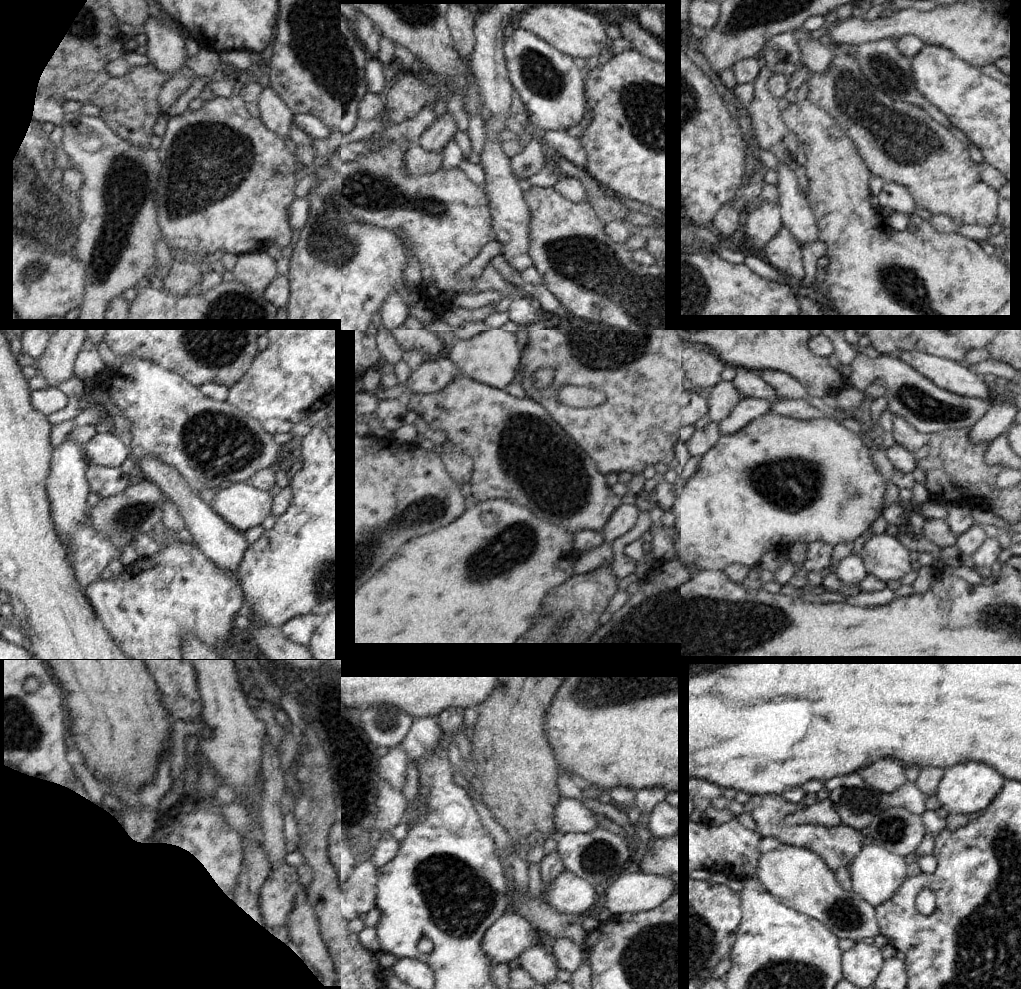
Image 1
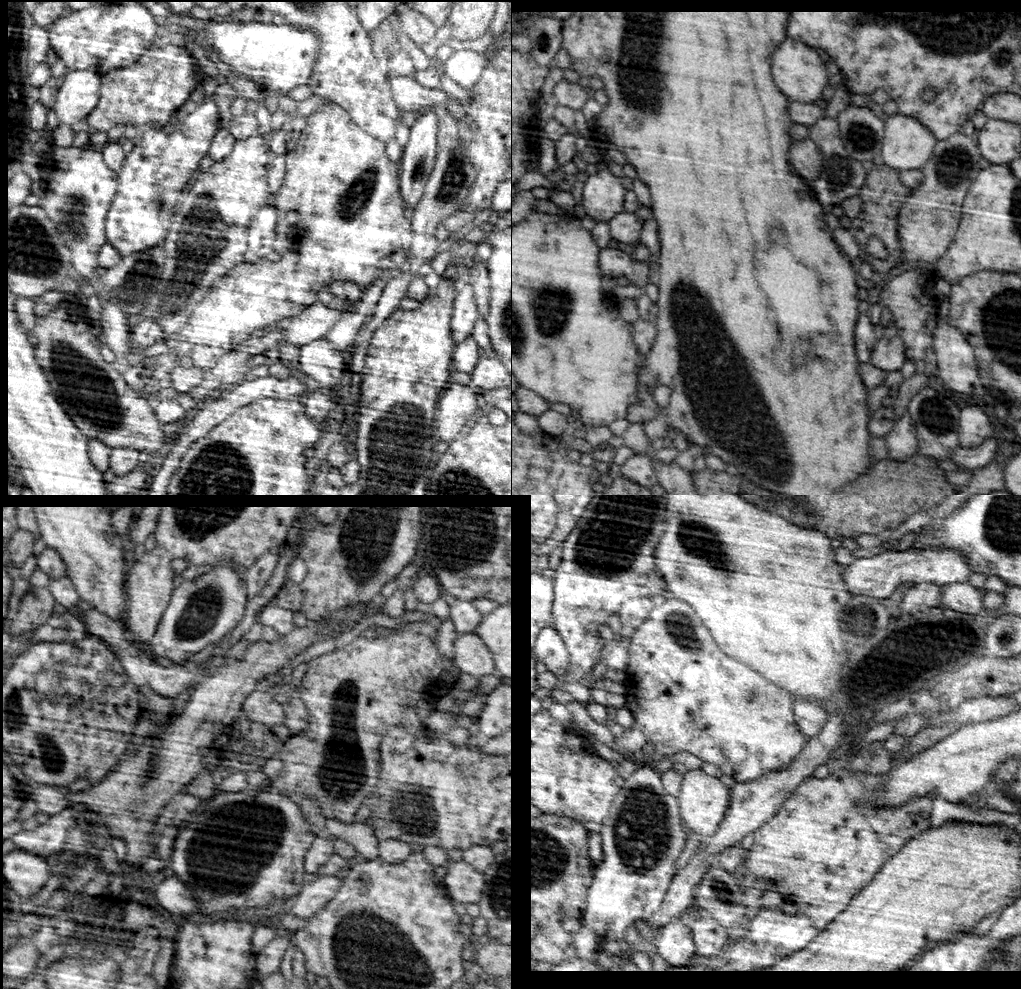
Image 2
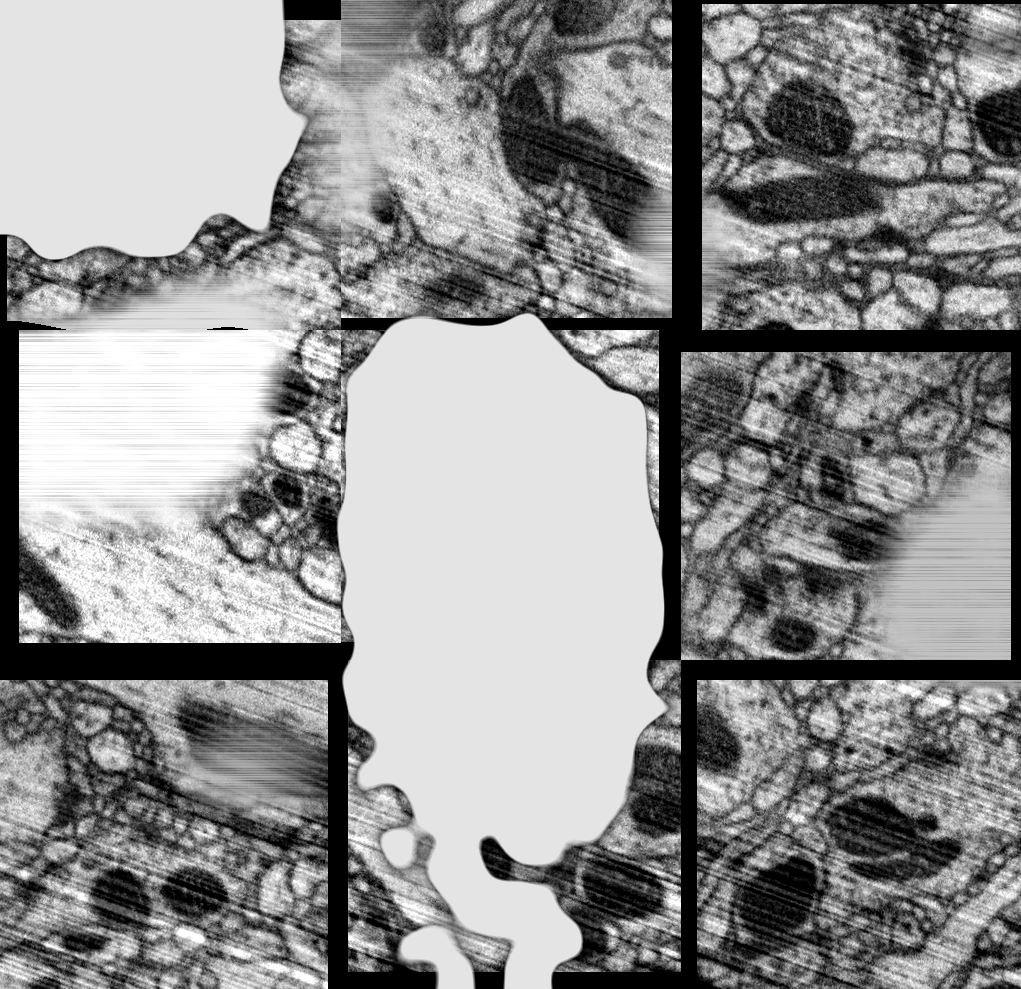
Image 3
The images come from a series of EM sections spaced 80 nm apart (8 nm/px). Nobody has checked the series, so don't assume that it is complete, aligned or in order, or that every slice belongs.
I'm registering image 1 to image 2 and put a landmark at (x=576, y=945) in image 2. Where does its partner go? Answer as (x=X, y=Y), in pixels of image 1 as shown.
(x=127, y=353)

